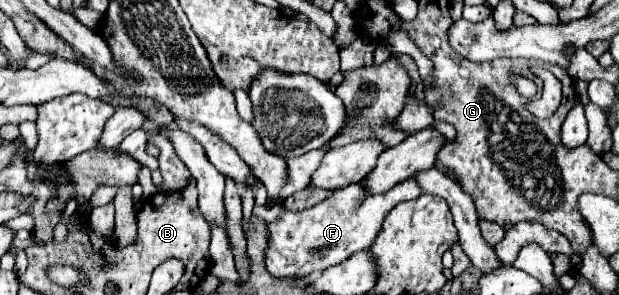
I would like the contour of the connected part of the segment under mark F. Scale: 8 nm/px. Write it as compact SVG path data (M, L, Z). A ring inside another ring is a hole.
M413 179L401 181L401 185L395 185L385 193L369 193L361 183L355 183L335 191L315 207L303 211L285 209L277 221L269 223L271 239L267 249L267 269L275 277L305 277L313 271L337 265L355 251L369 249L379 235L387 213L397 203L415 199L419 195L421 189Z

